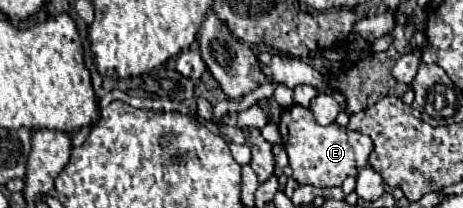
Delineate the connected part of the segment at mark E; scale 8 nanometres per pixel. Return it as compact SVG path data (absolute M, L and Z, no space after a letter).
M298 104L282 112L282 120L278 126L282 144L290 158L290 166L294 170L292 178L298 184L310 184L316 188L342 186L342 180L346 176L358 176L358 172L368 164L368 156L374 148L368 136L342 128L336 122L330 126L320 126L308 108Z

